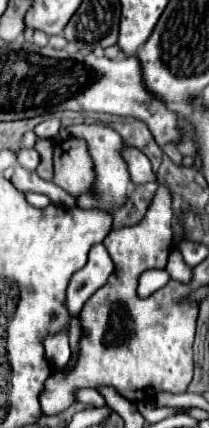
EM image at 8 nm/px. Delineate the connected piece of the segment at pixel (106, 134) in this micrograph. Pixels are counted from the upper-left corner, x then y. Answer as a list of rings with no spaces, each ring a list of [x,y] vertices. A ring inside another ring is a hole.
[[[87,124],[69,126],[69,128],[65,128],[65,134],[87,140],[87,146],[93,156],[95,170],[97,170],[97,186],[95,186],[97,196],[93,196],[93,194],[79,196],[79,208],[103,208],[103,210],[111,212],[111,210],[123,206],[128,198],[131,181],[129,182],[130,175],[121,155],[121,147],[119,147],[119,143],[124,143],[121,136],[111,126],[97,126],[97,124],[95,126],[87,126]]]

